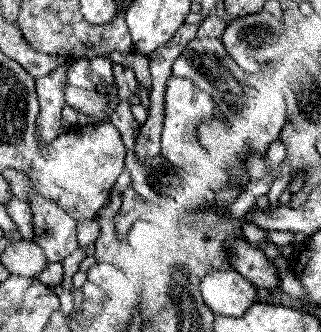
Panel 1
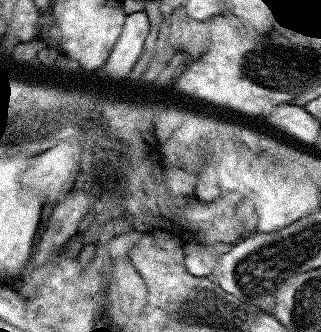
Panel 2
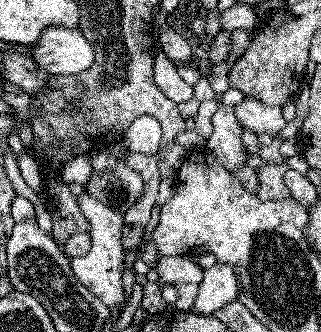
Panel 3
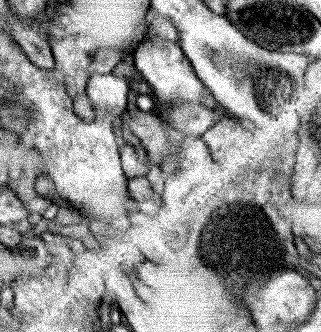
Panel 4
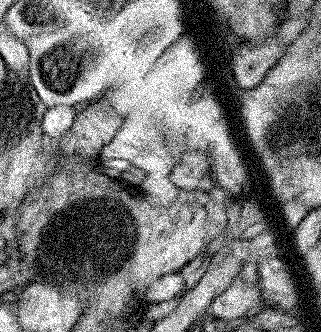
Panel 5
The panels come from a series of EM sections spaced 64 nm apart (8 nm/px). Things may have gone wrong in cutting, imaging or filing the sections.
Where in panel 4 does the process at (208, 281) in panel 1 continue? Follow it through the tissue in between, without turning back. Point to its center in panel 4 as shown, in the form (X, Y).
(287, 303)

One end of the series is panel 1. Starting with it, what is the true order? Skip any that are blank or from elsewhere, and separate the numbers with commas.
1, 3, 2, 5, 4

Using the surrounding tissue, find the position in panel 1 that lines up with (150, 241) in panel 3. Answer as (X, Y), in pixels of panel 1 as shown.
(128, 138)

